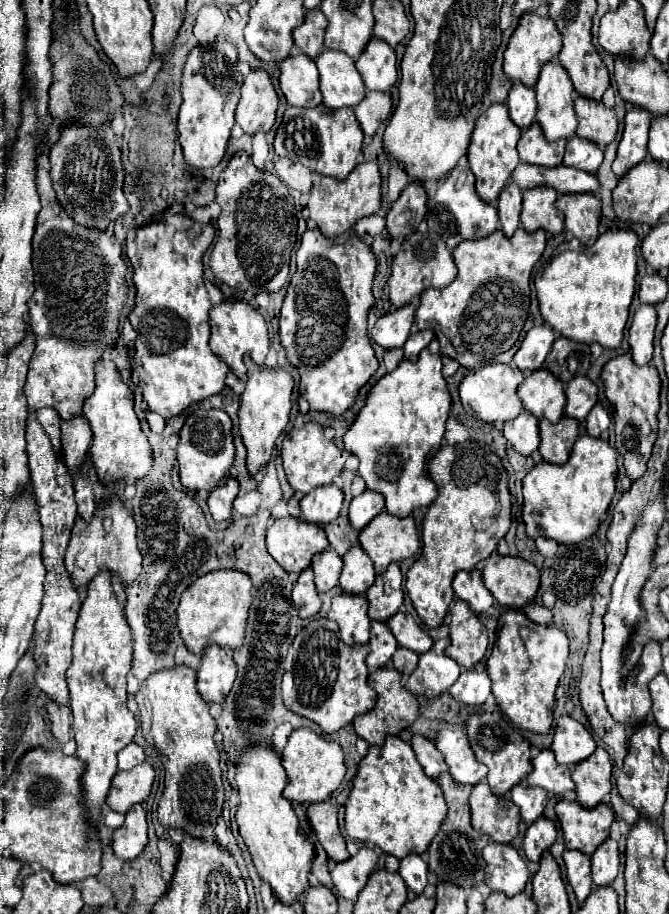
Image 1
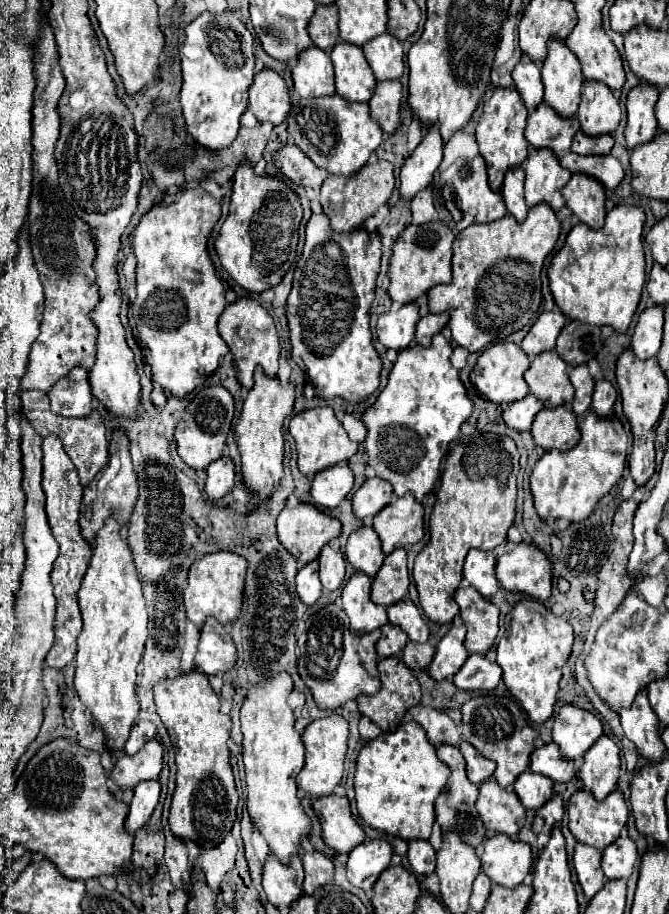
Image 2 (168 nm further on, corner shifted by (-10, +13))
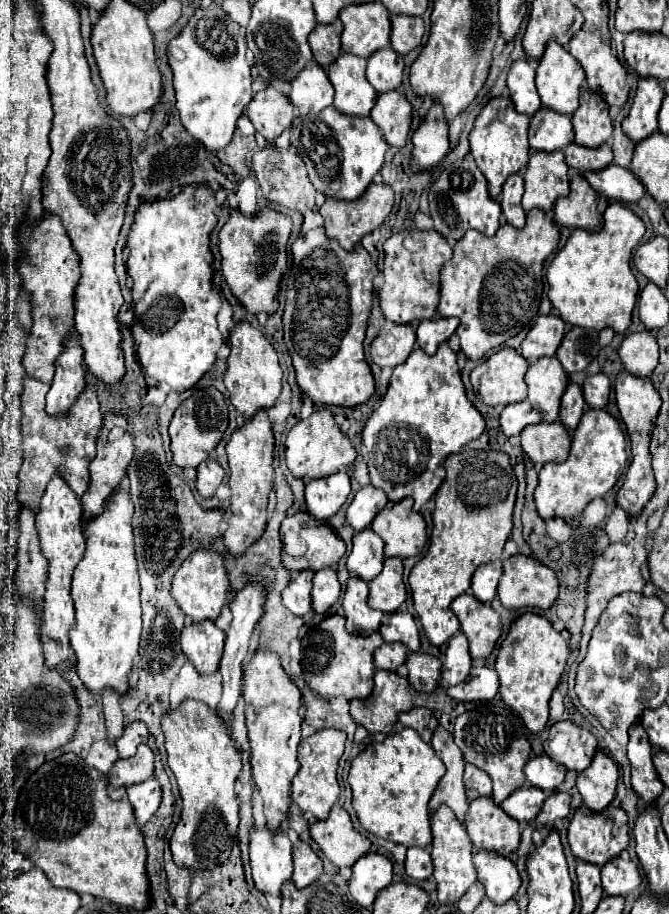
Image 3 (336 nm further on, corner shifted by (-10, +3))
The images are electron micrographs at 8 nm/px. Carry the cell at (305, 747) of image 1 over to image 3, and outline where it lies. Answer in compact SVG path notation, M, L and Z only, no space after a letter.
M321 729L321 731L315 731L311 737L301 739L301 743L299 743L299 765L301 765L301 769L299 769L297 777L293 779L291 795L297 801L297 805L301 807L301 811L309 811L317 819L325 819L327 813L331 811L331 807L335 805L337 797L339 797L337 765L339 765L339 759L343 755L345 739L347 739L345 731Z

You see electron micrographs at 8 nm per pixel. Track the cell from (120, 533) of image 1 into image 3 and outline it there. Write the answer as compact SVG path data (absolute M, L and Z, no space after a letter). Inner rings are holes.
M105 415L103 417L103 429L101 429L101 435L99 435L99 441L97 441L97 457L93 459L89 471L91 471L91 483L89 483L89 489L85 491L85 495L81 497L81 507L83 507L83 523L87 523L91 517L97 517L101 515L101 507L105 503L105 499L109 499L113 495L113 491L121 485L123 477L127 475L127 467L129 467L129 461L133 459L133 439L127 431L127 421L121 417L121 415ZM113 427L121 427L125 431L125 435L117 441L111 441L120 435L120 429Z

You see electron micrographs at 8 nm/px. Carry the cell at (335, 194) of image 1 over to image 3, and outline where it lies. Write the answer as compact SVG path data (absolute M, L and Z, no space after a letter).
M371 183L367 187L367 191L355 201L339 201L339 199L327 197L325 203L321 205L319 213L325 219L327 237L337 239L337 243L345 251L351 251L361 241L361 237L365 233L371 233L373 229L377 229L387 219L391 209L393 209L393 189L389 185L385 185L385 183Z

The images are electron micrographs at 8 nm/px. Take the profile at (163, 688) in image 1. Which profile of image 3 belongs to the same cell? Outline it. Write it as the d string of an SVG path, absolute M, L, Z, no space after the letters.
M185 699L177 709L167 709L161 719L161 727L165 733L165 745L167 745L167 755L169 755L169 767L177 779L179 793L183 799L183 809L181 809L181 819L173 831L171 837L171 851L173 851L173 861L179 867L189 867L189 869L213 869L221 863L225 863L231 855L233 839L237 833L239 825L239 803L235 795L235 779L241 771L241 753L235 747L231 735L225 729L223 719L209 709L201 701Z

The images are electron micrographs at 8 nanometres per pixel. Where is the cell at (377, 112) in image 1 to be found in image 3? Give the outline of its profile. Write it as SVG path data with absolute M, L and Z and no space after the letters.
M401 91L381 93L377 99L377 105L371 109L371 119L381 129L385 141L391 147L403 147L407 133L409 133L409 125L411 125L411 103L405 99L405 95Z

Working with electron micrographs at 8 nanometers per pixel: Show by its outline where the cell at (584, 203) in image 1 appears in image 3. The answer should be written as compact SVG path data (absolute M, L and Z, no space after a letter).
M573 175L571 193L567 197L559 197L553 207L555 221L569 229L599 229L603 215L597 211L599 195L585 181L583 175Z

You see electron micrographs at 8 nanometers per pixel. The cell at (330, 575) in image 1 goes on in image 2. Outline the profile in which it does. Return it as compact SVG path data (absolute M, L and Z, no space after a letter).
M325 545L319 555L319 579L325 591L337 591L343 585L345 577L345 559L343 553Z

